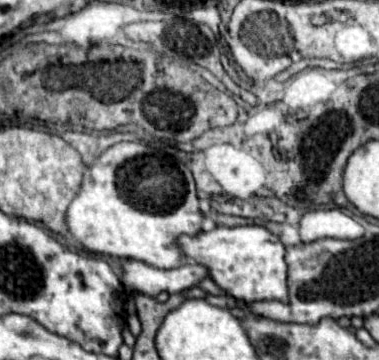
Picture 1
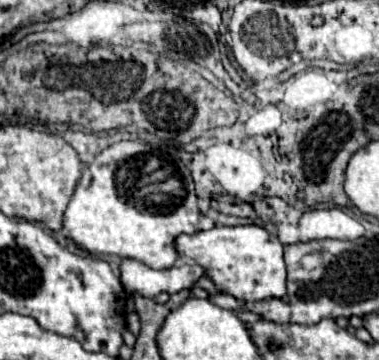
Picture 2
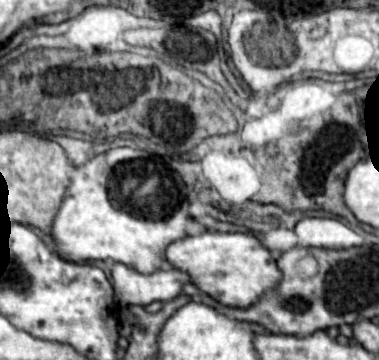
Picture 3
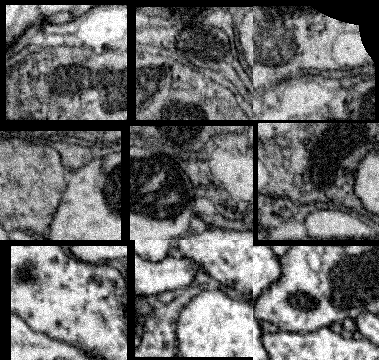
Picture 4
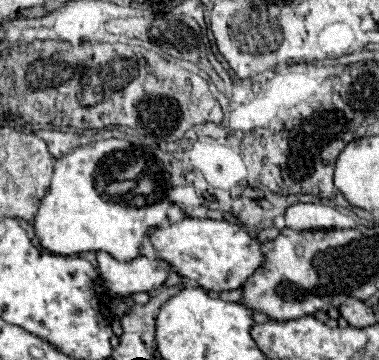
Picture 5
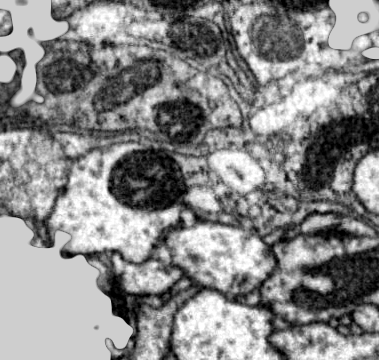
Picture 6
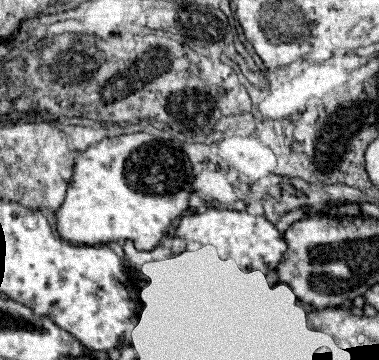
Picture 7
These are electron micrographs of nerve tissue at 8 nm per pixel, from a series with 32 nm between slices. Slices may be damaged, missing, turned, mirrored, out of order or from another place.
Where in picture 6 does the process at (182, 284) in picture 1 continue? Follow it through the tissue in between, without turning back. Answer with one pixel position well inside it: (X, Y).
(152, 278)

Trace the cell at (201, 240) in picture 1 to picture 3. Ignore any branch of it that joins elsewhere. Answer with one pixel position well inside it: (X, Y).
(237, 270)

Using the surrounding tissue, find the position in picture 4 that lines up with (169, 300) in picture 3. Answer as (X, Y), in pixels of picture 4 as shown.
(183, 289)

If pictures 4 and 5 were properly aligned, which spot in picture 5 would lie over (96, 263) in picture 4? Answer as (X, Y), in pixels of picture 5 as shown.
(69, 255)

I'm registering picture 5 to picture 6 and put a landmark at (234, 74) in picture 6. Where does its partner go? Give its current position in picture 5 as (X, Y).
(215, 69)

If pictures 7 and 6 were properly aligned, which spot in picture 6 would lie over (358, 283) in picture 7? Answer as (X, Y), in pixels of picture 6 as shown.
(343, 301)

